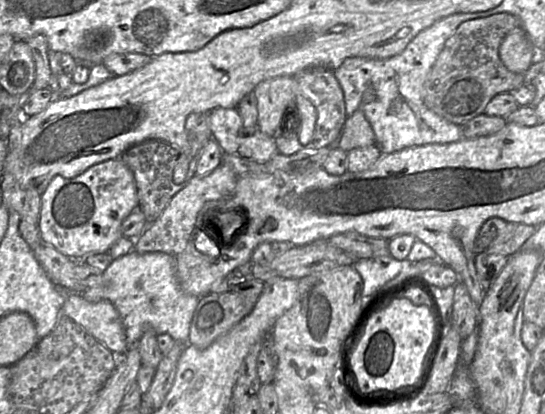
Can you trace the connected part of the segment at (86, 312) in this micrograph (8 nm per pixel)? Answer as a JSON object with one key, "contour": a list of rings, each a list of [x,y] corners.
{"contour":[[[70,293],[61,312],[113,353],[123,354],[128,350],[121,316],[111,302],[107,300],[89,302],[81,294]]]}

